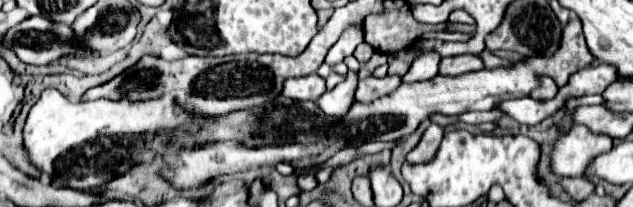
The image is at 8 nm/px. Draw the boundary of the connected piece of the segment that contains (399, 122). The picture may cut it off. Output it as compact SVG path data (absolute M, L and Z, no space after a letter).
M573 17L563 27L559 49L549 57L525 57L509 67L481 69L457 77L437 75L429 81L401 83L393 93L371 103L353 101L345 117L327 117L315 101L293 101L283 95L277 95L269 105L259 109L239 109L223 117L203 117L185 111L171 95L161 95L149 101L97 99L71 103L57 89L45 89L41 99L29 111L23 139L31 161L43 173L57 173L57 179L63 181L65 187L93 189L113 181L135 165L151 163L157 155L179 155L179 151L187 147L193 149L197 143L203 145L209 141L237 139L247 147L321 143L339 145L341 149L359 147L369 141L395 141L413 133L433 113L455 117L467 111L491 111L505 99L527 97L535 87L539 87L541 77L551 77L557 87L563 87L575 71L585 69L591 61L593 55L585 45L581 21Z

